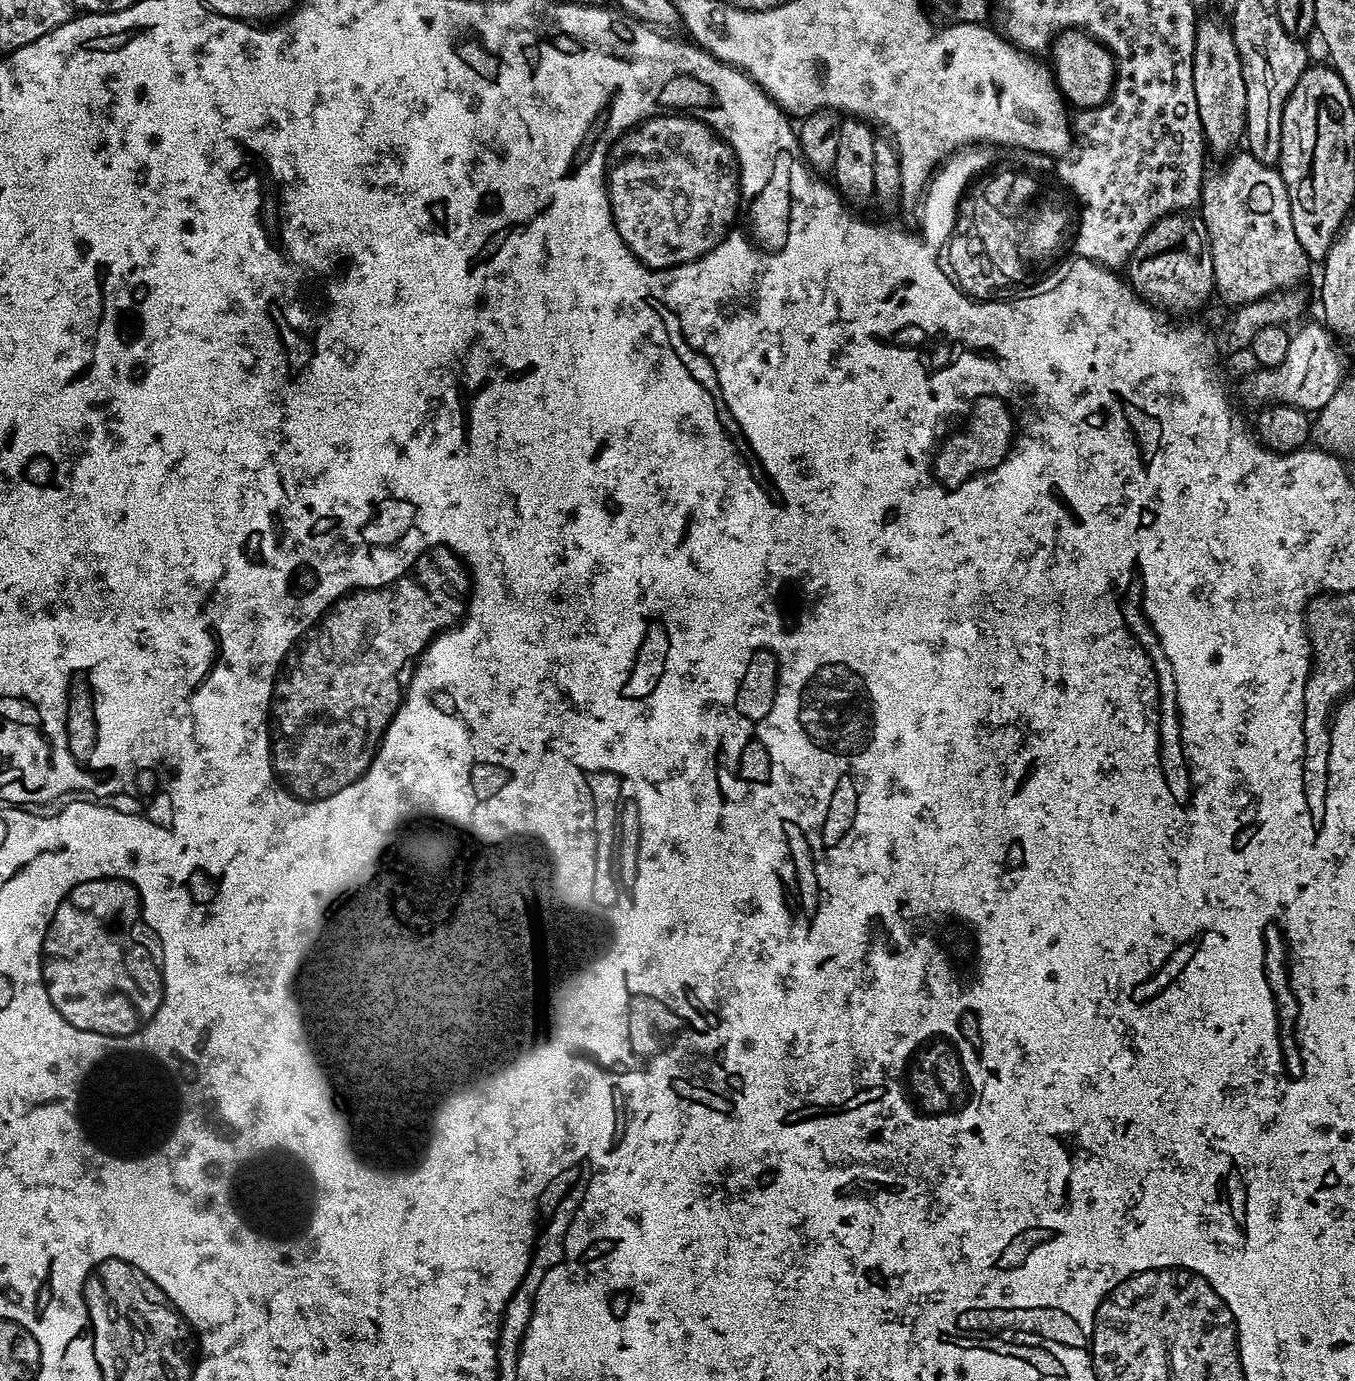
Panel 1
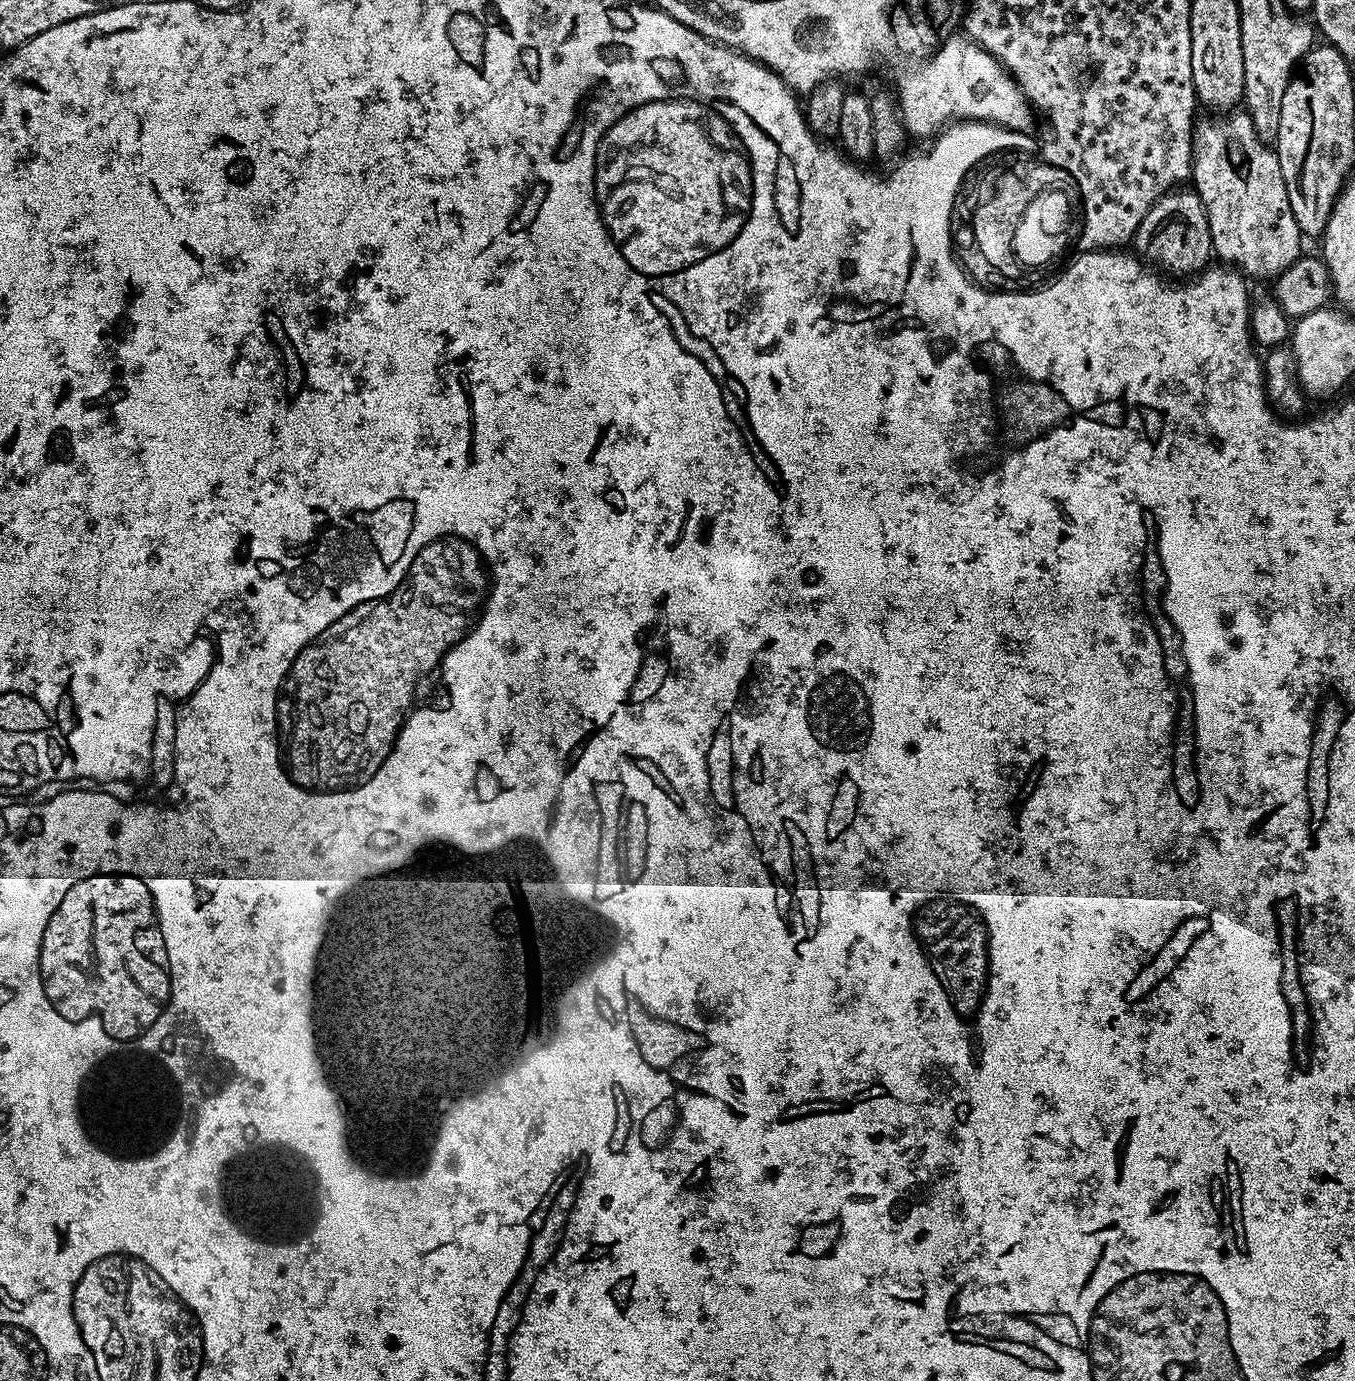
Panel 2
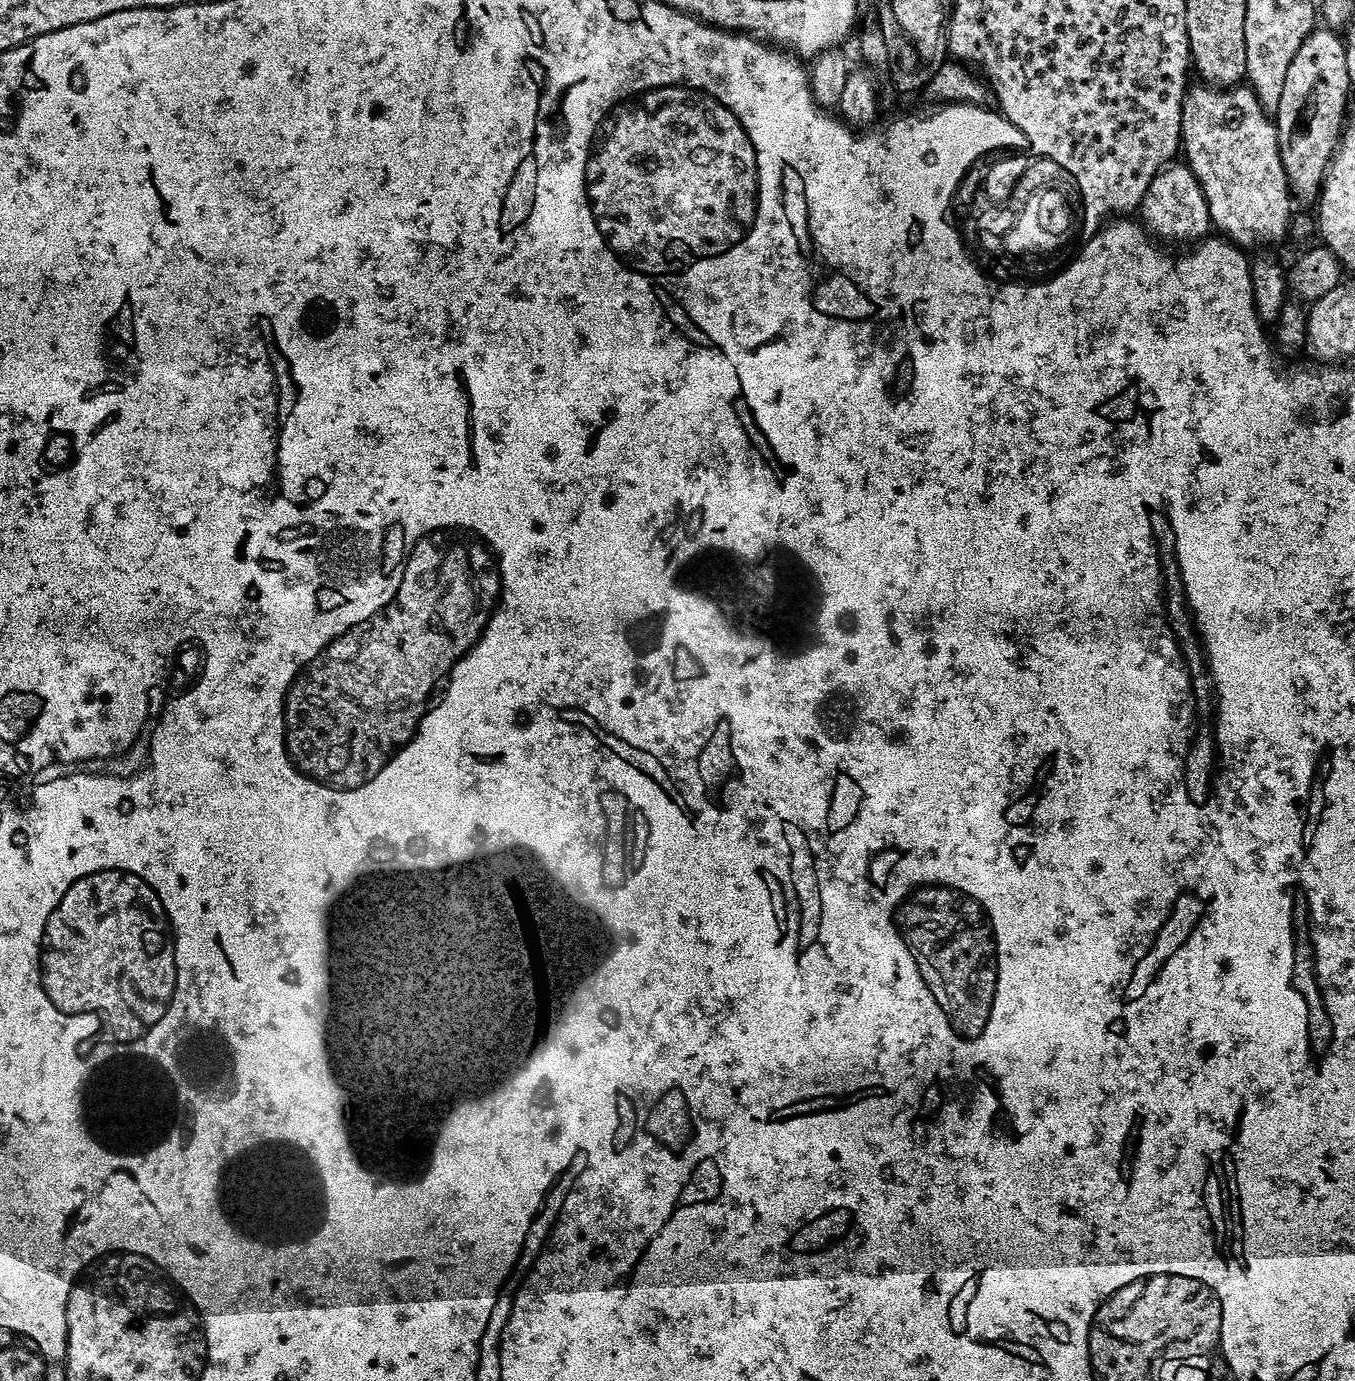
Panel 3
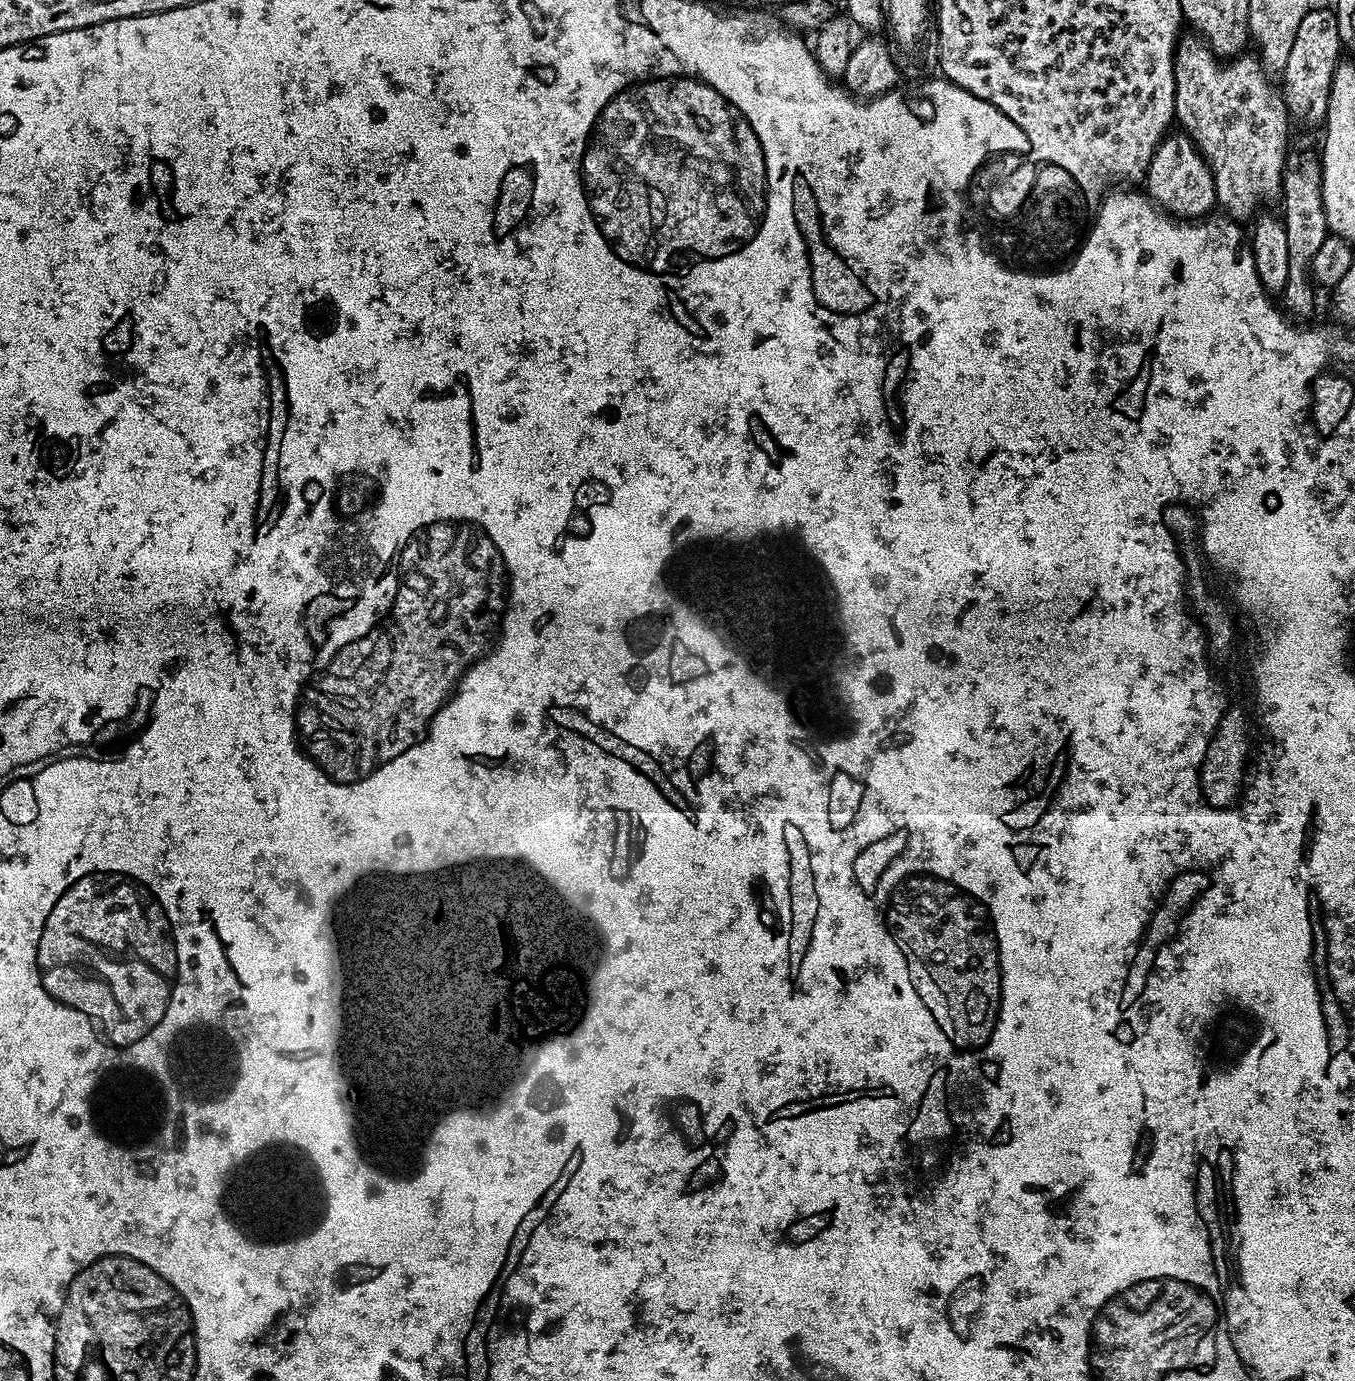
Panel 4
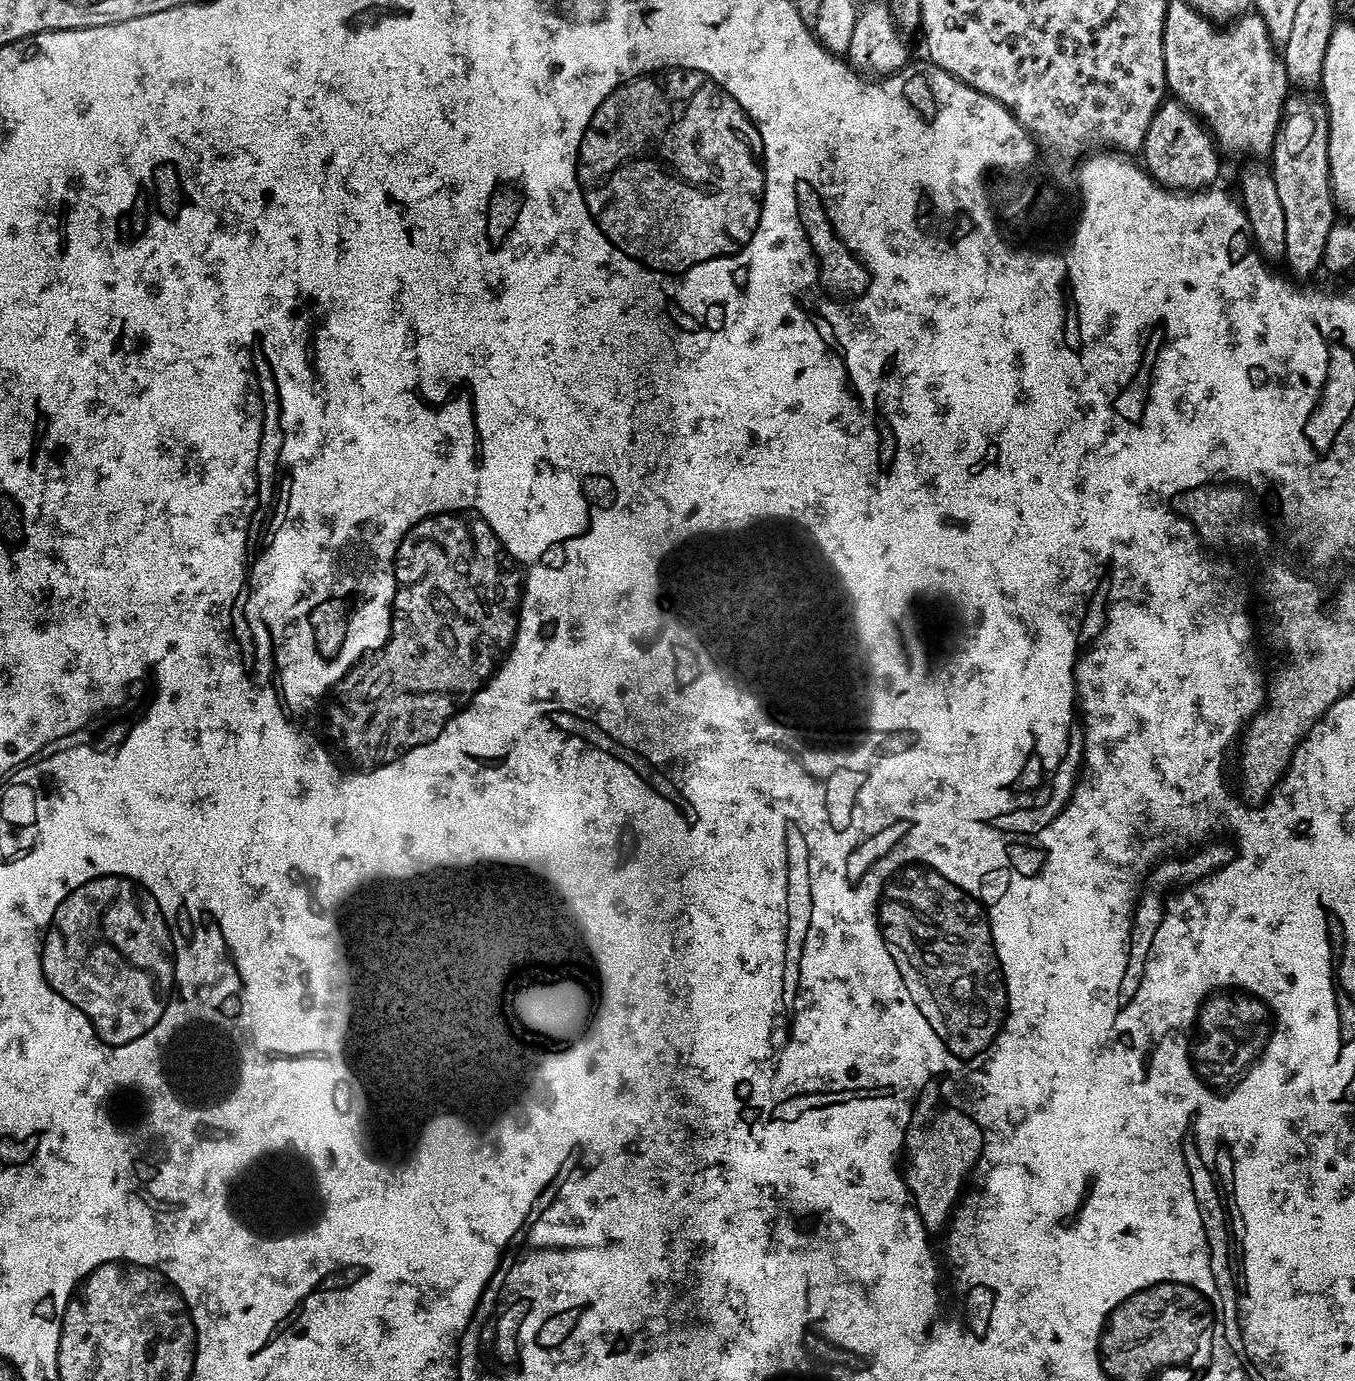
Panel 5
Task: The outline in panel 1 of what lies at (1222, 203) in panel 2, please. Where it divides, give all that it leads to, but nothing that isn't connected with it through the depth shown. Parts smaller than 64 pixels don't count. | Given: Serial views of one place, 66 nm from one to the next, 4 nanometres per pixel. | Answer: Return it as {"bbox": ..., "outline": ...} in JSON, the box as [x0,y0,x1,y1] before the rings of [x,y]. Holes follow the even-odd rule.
{"bbox":[1198,150,1310,306],"outline":[[[1247,150],[1229,155],[1221,164],[1224,165],[1213,176],[1211,173],[1205,179],[1204,191],[1198,205],[1199,215],[1204,218],[1210,238],[1210,254],[1214,258],[1212,283],[1218,296],[1220,292],[1226,303],[1239,306],[1299,285],[1304,271],[1310,267],[1310,261],[1302,246],[1298,246],[1298,238],[1294,235],[1290,198],[1279,171],[1271,164],[1258,162],[1258,158],[1254,158]]]}

